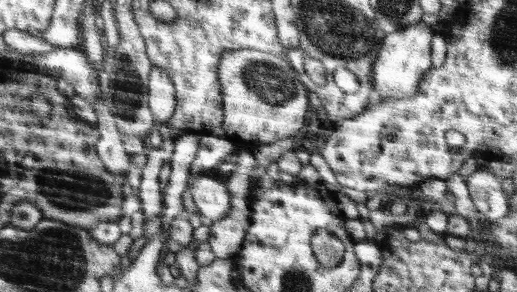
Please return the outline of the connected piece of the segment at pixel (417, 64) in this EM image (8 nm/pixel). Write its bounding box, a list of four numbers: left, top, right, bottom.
[368,21,434,108]

